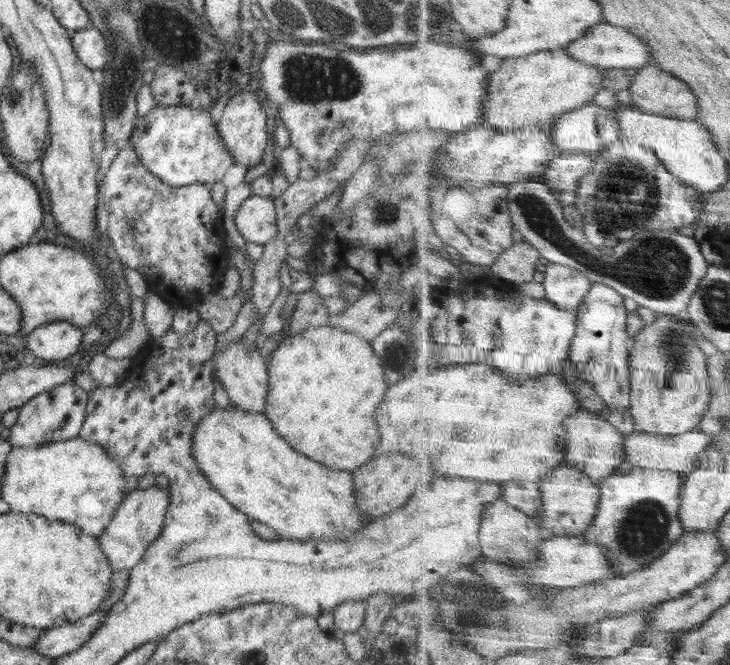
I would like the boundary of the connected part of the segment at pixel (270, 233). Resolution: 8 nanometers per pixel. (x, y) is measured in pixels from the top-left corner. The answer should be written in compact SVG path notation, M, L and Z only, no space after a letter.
M252 194L242 201L235 216L236 228L246 241L264 246L277 236L275 201Z

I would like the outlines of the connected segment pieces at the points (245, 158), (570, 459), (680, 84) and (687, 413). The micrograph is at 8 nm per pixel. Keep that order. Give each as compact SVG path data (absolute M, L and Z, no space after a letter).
M250 87L249 90L238 92L226 104L218 129L227 151L232 155L233 162L243 164L246 168L254 168L261 160L268 140L267 108L260 105L256 92Z
M580 409L580 412L575 412L567 420L567 423L568 443L565 464L587 472L596 483L601 483L614 475L618 466L625 466L627 437L623 436L622 432L602 415L591 413L587 409Z
M650 63L640 67L628 89L634 99L634 105L646 112L679 119L698 120L700 106L698 96L688 88L684 80L668 74L658 64Z
M687 313L658 316L653 324L646 325L633 338L631 366L633 376L632 404L630 413L636 423L636 431L663 436L679 436L699 429L707 412L711 408L711 358L706 356L698 346L697 338L703 338L692 317Z

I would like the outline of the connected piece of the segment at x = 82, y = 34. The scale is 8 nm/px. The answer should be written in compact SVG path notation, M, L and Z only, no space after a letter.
M92 26L71 32L71 43L80 62L92 70L102 70L111 59L106 38Z

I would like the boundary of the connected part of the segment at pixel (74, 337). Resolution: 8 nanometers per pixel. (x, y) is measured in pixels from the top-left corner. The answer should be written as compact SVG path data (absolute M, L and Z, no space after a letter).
M68 322L41 325L26 337L27 348L36 355L37 361L53 363L64 361L78 351L82 344L81 328Z

